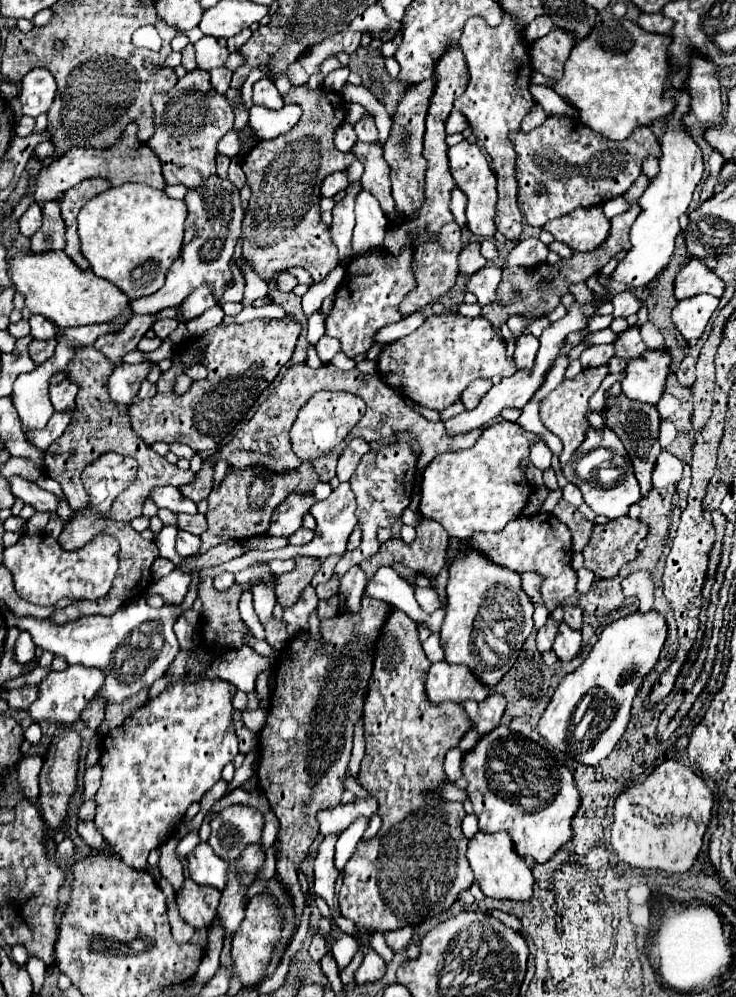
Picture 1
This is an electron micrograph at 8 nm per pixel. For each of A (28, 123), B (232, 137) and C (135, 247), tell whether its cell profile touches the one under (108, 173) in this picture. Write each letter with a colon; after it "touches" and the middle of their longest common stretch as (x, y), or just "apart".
A: apart
B: apart
C: touches (138, 183)

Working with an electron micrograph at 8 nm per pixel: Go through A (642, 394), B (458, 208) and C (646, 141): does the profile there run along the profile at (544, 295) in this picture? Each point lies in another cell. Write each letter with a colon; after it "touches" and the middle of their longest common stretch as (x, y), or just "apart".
A: apart
B: apart
C: touches (632, 183)

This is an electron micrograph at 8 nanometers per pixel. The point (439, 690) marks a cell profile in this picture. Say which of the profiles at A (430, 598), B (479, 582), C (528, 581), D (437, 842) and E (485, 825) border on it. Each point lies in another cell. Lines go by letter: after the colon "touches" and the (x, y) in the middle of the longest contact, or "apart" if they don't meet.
A: apart
B: touches (470, 672)
C: apart
D: touches (426, 693)
E: apart

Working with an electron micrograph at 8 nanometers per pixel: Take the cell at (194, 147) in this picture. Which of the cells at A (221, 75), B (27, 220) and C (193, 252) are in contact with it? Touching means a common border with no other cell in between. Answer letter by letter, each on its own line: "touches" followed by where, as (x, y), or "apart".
A: touches (212, 85)
B: apart
C: touches (201, 180)

